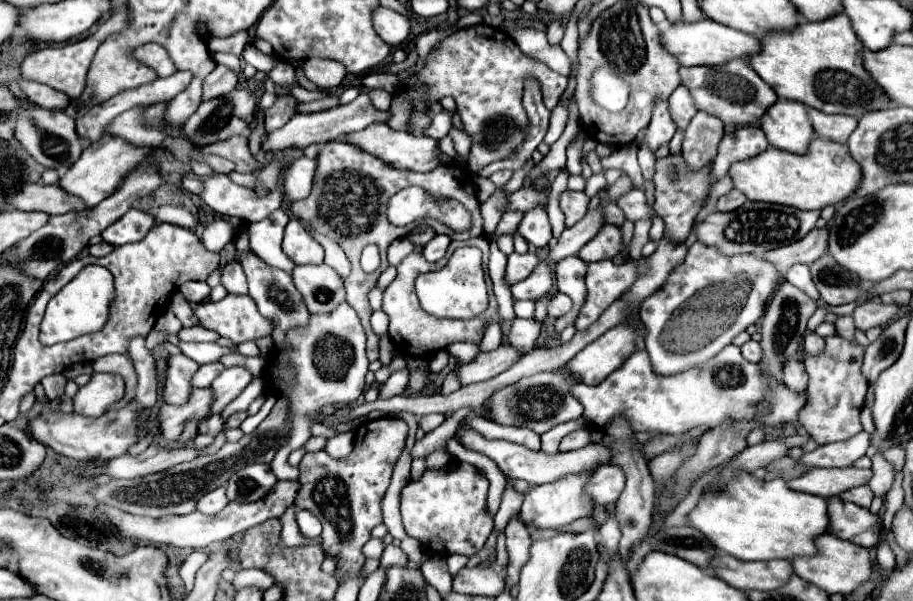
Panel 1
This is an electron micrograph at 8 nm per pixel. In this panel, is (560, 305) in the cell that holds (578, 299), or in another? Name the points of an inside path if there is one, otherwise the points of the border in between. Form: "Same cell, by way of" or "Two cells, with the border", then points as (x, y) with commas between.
Two cells, with the border (555, 292), (567, 294), (573, 301), (571, 311), (567, 315), (555, 319)

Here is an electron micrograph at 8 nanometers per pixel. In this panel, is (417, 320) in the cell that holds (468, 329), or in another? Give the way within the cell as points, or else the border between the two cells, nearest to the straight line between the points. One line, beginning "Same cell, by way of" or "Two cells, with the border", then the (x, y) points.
Same cell, by way of (469, 331)

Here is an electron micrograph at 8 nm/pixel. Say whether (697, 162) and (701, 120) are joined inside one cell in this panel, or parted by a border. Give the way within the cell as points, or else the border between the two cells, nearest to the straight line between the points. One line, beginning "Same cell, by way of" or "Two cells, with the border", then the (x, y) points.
Same cell, by way of (702, 162)

